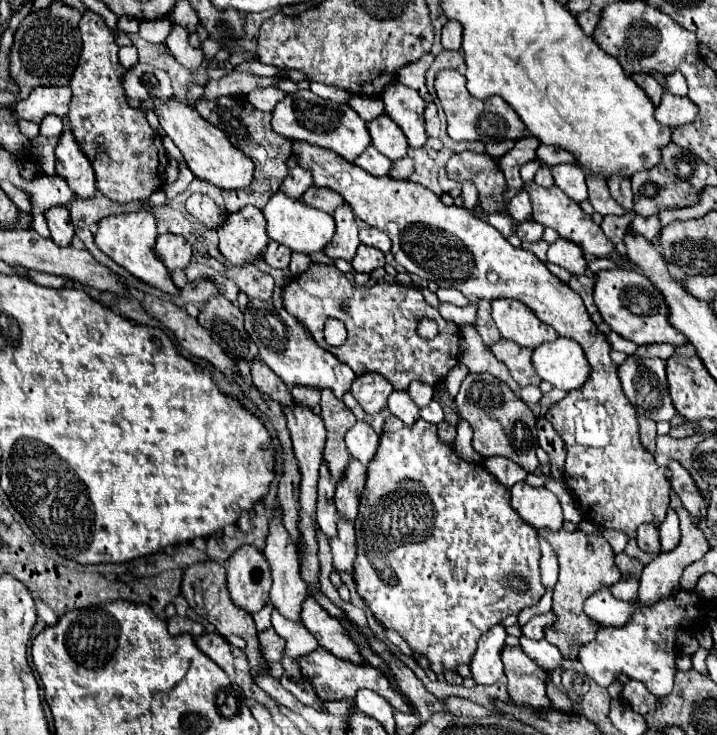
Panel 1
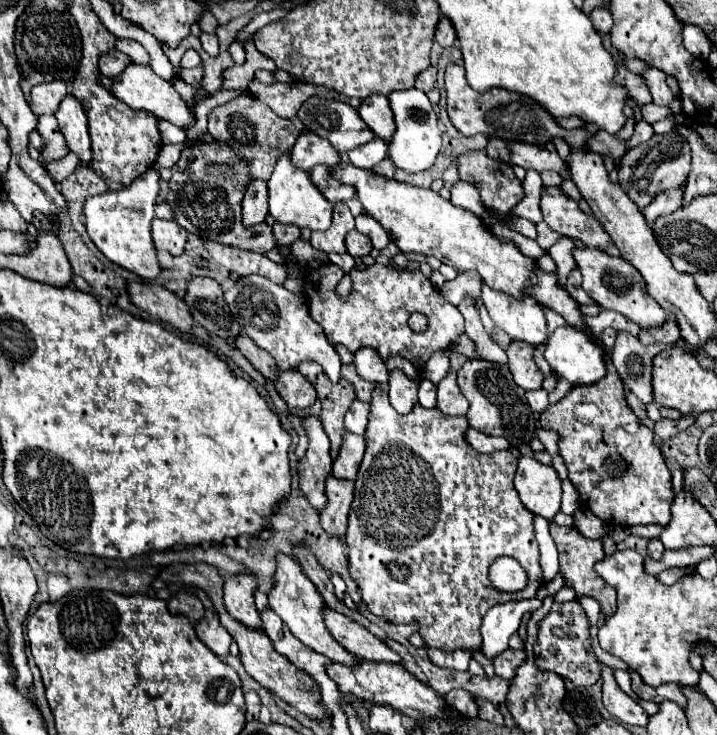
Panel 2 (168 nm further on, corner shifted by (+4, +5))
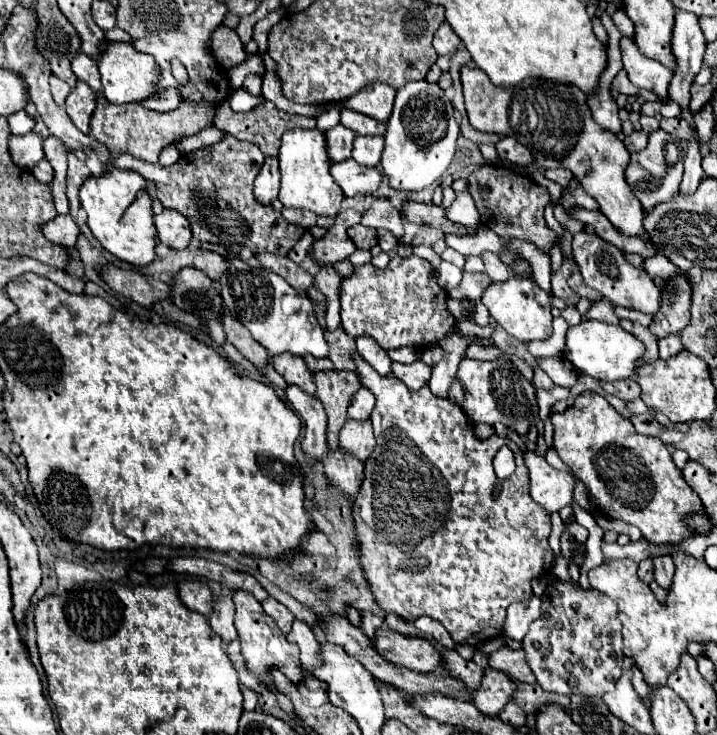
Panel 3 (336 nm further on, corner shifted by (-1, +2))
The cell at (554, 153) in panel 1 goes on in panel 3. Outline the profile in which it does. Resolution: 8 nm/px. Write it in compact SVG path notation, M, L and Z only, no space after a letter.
M635 130L631 136L627 136L625 140L623 140L623 144L625 144L625 148L631 152L631 154L635 154L635 152L641 152L645 146L647 146L647 134L643 132L643 130Z

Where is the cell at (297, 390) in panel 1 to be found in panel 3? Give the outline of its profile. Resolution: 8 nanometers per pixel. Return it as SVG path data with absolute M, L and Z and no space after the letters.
M305 356L303 360L305 360L307 368L309 368L313 374L315 374L315 372L319 372L319 370L331 370L331 368L333 368L333 362L331 362L329 358L315 358L315 356Z

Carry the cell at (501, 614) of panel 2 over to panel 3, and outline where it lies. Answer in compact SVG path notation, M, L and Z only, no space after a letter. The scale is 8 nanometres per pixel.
M531 598L525 602L511 604L507 608L507 618L503 624L503 632L507 638L521 642L525 638L525 632L529 632L529 624L541 616L541 600Z

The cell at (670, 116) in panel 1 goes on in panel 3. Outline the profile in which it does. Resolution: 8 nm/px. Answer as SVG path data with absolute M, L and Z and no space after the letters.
M627 36L621 38L621 54L623 54L623 68L627 70L629 80L637 88L651 90L653 94L659 96L659 100L665 100L669 96L667 88L669 88L669 80L673 78L669 68L665 68L657 60L639 54L637 46Z

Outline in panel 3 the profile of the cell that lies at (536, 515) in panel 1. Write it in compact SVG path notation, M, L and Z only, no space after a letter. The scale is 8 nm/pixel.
M531 450L523 452L529 470L529 494L547 512L559 512L573 498L573 478L567 472L551 468L545 458Z

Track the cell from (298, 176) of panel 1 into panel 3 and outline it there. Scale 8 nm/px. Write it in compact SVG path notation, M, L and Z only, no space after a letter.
M335 126L325 134L327 142L327 156L331 162L341 162L345 158L351 158L351 146L353 146L353 132L345 126Z

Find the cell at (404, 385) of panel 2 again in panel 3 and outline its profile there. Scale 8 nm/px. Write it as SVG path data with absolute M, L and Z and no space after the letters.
M415 360L413 364L397 364L393 362L393 376L401 380L411 390L421 390L429 384L431 378L431 366L427 366L423 360Z

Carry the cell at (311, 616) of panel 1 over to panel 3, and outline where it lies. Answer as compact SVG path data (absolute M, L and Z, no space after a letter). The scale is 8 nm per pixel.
M385 626L375 630L371 640L373 648L377 648L385 660L393 660L393 664L401 664L409 670L433 672L437 666L441 666L441 656L427 640L401 636L399 632Z

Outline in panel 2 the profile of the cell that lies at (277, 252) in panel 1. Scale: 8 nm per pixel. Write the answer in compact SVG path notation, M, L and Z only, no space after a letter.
M274 223L274 237L278 239L278 245L292 245L300 237L300 229L296 225Z

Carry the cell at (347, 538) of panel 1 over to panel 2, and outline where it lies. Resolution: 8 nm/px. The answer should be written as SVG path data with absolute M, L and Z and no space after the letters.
M330 475L328 481L324 483L328 505L320 511L320 521L324 529L328 529L328 533L338 535L338 537L344 535L348 509L352 503L352 491L354 491L354 481L350 479L338 479Z

